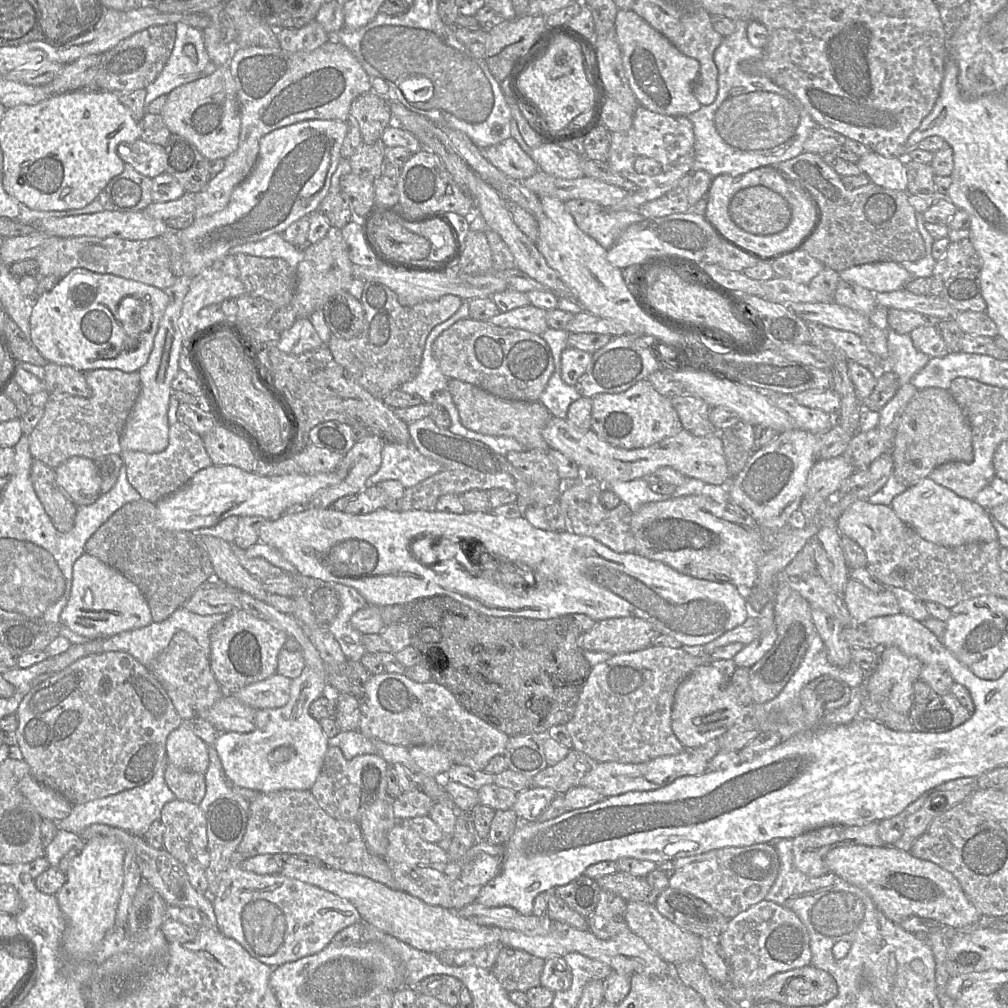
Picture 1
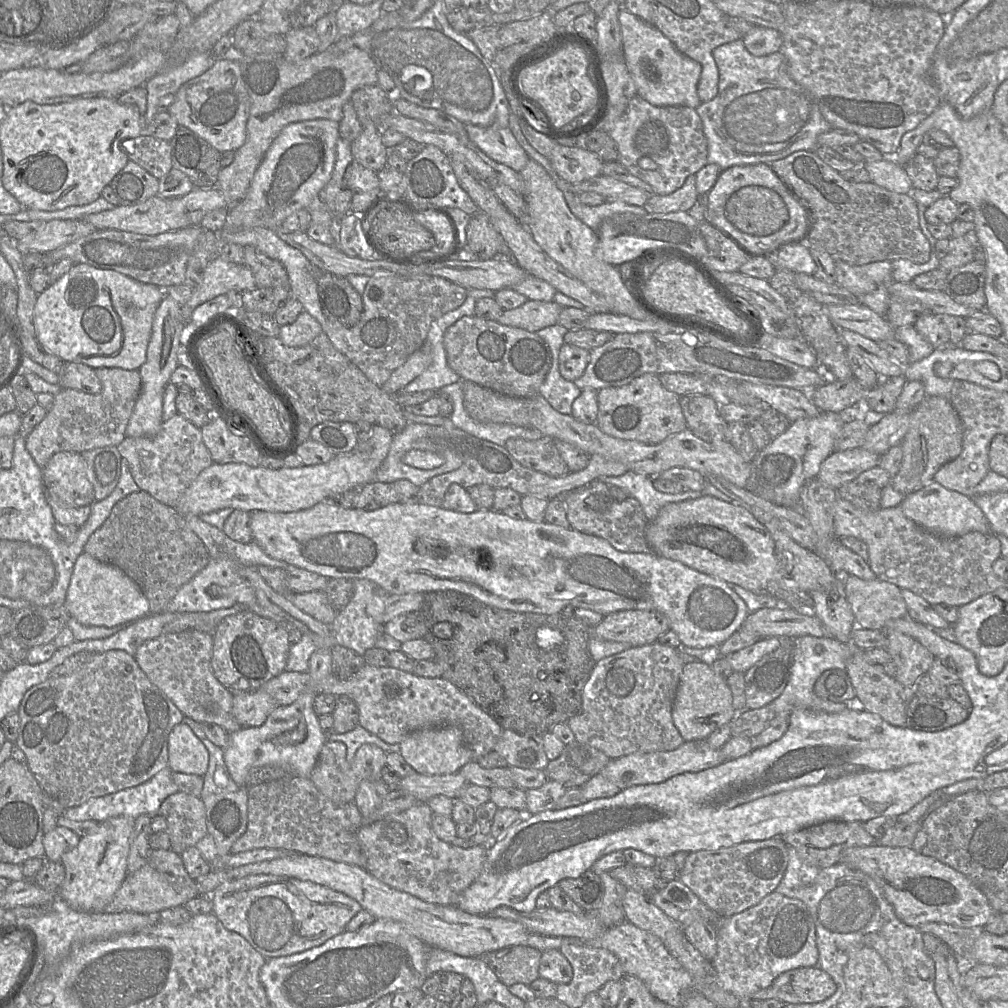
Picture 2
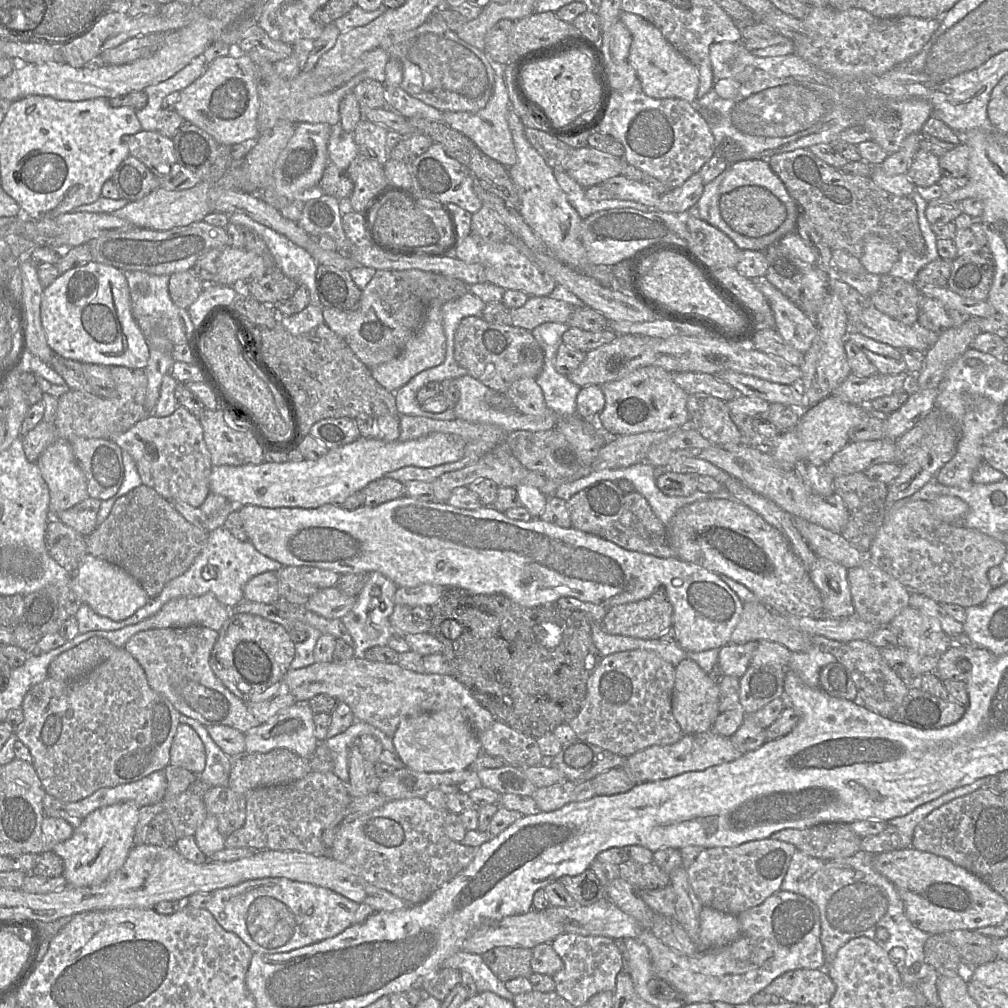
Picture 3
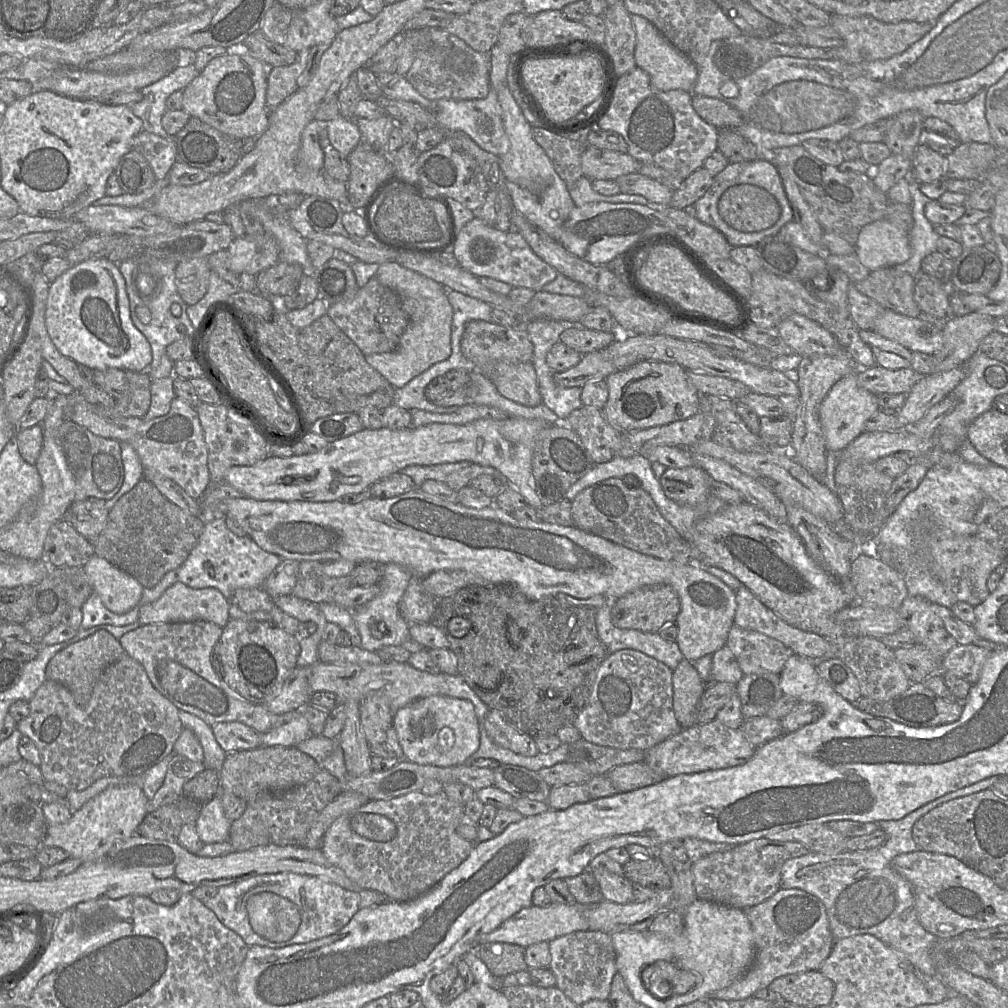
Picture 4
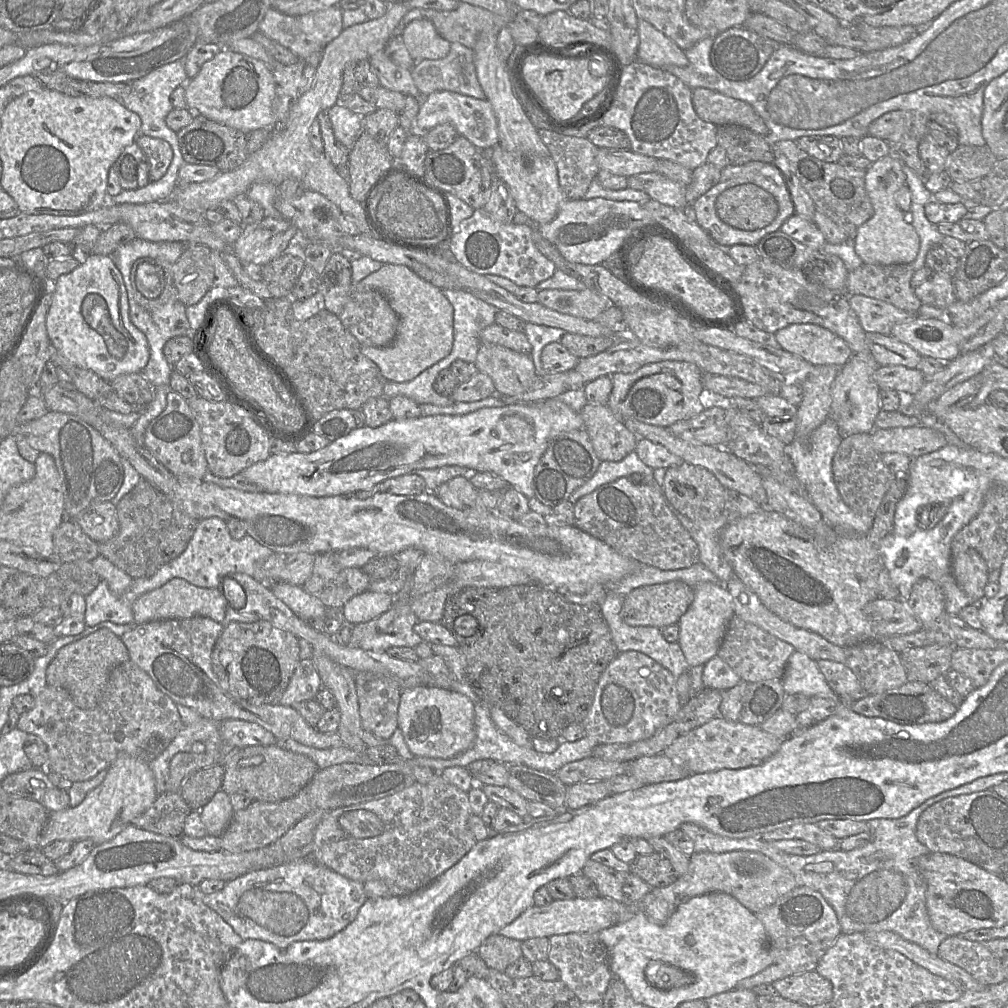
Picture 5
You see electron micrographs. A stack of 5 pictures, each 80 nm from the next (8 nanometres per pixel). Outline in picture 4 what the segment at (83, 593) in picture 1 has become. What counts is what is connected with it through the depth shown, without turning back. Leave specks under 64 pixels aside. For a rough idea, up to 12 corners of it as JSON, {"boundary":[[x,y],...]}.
{"boundary":[[105,558],[83,566],[107,609],[123,614],[144,587]]}

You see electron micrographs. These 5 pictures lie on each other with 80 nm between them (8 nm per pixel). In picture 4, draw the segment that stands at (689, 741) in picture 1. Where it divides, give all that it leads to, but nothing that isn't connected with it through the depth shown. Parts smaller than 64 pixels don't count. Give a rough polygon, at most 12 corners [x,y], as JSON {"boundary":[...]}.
{"boundary":[[693,663],[673,671],[673,710],[683,729],[696,725],[705,689]]}

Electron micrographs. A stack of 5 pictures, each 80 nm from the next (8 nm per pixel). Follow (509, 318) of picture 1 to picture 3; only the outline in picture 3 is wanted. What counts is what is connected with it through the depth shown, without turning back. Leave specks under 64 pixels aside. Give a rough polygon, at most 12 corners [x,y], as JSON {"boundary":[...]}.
{"boundary":[[530,296],[510,309],[510,325],[532,331],[567,323],[575,307],[550,296]]}

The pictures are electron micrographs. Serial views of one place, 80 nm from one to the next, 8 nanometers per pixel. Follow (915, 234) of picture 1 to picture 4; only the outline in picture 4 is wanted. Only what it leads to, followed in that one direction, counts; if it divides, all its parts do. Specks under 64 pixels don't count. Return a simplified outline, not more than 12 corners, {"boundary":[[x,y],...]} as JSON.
{"boundary":[[802,145],[770,154],[823,231],[852,246],[887,220],[909,233],[912,205],[866,173],[822,162]]}

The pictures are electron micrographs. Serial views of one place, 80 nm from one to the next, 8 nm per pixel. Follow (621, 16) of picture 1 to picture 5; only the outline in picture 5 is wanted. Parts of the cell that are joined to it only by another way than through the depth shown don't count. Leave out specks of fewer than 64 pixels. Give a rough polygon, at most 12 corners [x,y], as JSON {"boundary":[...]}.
{"boundary":[[641,18],[637,61],[688,65],[684,50]]}

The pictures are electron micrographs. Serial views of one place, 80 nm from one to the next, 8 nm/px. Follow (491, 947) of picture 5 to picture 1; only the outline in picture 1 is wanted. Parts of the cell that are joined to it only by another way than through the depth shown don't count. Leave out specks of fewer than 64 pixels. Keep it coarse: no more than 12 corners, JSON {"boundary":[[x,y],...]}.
{"boundary":[[502,946],[492,971],[507,992],[540,985],[544,963]]}

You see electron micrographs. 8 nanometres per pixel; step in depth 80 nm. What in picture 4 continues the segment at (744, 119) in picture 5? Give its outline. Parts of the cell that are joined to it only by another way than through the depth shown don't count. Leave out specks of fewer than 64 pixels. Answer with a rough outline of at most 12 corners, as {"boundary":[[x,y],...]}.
{"boundary":[[692,95],[692,106],[716,128],[738,128],[739,111],[720,99]]}

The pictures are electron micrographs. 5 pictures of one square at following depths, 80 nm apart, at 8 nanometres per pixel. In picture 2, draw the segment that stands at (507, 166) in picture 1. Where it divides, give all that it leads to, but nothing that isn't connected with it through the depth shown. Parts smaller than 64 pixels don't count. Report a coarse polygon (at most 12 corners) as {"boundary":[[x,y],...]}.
{"boundary":[[464,124],[489,158],[521,172],[529,156],[509,127]]}

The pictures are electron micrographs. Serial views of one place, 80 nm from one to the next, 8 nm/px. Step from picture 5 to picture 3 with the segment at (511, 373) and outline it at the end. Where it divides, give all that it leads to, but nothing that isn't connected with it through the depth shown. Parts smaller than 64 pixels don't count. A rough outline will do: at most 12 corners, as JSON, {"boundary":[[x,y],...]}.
{"boundary":[[523,377],[505,393],[514,408],[542,415],[547,405],[533,377]]}

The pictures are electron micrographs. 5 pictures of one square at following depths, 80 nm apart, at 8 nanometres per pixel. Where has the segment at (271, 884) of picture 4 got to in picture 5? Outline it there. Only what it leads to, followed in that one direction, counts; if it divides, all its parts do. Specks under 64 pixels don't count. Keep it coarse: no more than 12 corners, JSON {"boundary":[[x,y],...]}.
{"boundary":[[312,857],[197,896],[243,940],[331,938],[363,882]]}

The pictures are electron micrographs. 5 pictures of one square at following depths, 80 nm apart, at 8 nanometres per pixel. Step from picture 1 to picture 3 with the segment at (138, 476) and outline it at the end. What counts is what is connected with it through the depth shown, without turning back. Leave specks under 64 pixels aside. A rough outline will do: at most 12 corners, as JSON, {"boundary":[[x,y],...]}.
{"boundary":[[178,405],[111,441],[142,484],[201,507],[213,466],[200,421]]}

